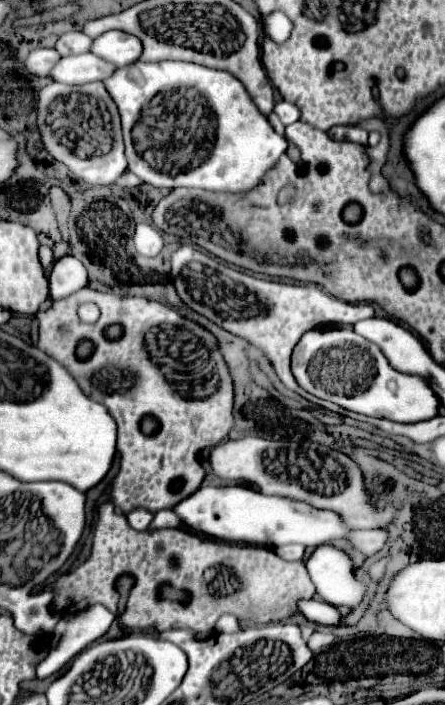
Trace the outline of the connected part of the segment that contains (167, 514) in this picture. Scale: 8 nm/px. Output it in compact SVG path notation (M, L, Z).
M161 510L161 512L155 514L155 518L153 518L153 522L149 524L148 530L179 528L179 526L183 526L183 522L175 516L173 510Z

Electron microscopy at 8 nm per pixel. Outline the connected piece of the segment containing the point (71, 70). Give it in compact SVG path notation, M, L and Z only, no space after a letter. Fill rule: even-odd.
M87 52L87 54L61 58L59 64L53 68L51 78L63 84L87 84L95 80L105 80L115 70L117 70L115 64Z

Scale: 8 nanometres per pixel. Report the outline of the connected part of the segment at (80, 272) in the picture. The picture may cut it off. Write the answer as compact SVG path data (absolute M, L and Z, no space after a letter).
M63 256L55 262L55 266L49 274L49 284L51 284L51 298L53 300L67 298L73 292L77 292L89 284L87 268L77 258Z

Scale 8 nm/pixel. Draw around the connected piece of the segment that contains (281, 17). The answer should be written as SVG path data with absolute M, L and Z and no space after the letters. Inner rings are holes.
M275 10L275 12L267 14L267 16L263 16L261 22L263 22L263 30L267 32L267 36L273 42L277 42L277 44L285 42L291 36L293 24L291 24L291 20L281 10Z

